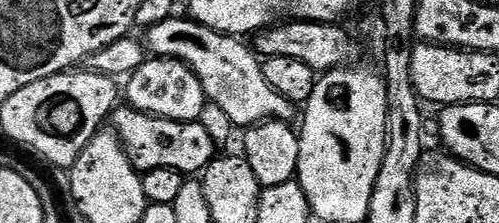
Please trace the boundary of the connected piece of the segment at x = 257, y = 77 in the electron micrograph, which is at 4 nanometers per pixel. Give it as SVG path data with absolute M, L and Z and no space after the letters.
M172 17L161 21L161 25L146 28L145 46L152 56L160 59L176 59L184 63L186 67L190 67L192 73L201 81L208 100L216 103L221 109L225 109L225 113L229 113L229 121L237 129L250 129L258 123L294 120L295 111L297 115L296 104L290 103L285 97L281 97L281 93L277 93L277 89L273 89L273 85L269 85L269 81L265 81L260 56L248 44L247 48L243 44L246 42L242 38L233 35L219 35L213 29L202 27L200 23L196 23L190 17L179 18Z

